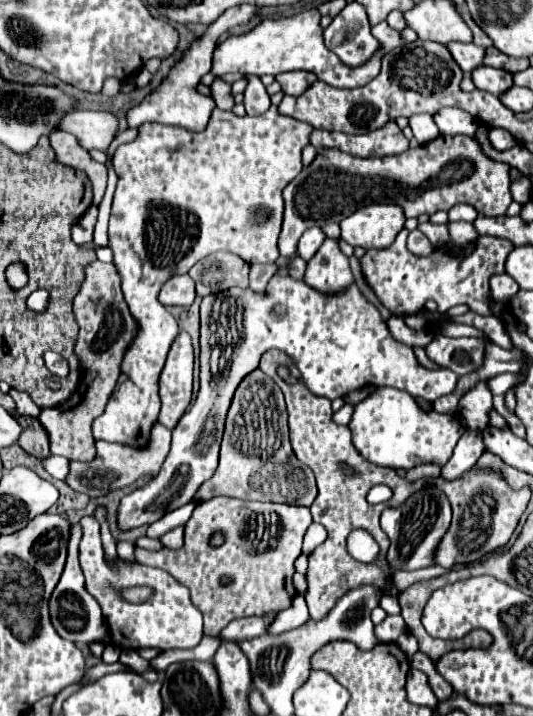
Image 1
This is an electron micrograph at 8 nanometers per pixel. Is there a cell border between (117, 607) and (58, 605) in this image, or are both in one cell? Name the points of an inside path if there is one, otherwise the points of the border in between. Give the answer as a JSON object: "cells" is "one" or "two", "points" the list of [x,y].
{"cells":"two","points":[[81,527],[82,539],[79,545],[78,558],[85,576],[85,585],[87,591],[99,602],[108,625],[108,630]]}

